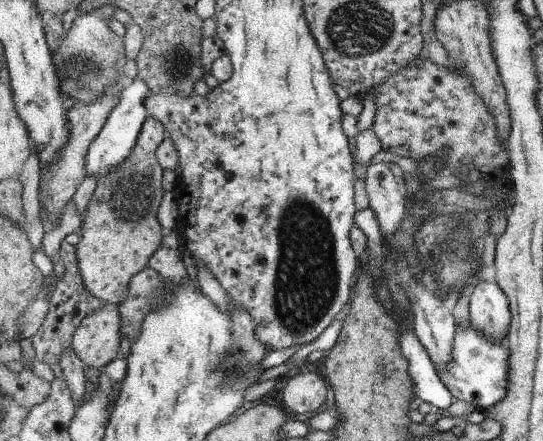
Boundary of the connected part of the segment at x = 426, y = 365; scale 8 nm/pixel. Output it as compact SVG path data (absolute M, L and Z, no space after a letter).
M413 330L404 331L400 340L401 348L405 348L405 356L409 356L408 373L415 385L418 400L429 402L439 409L449 408L455 400Z

